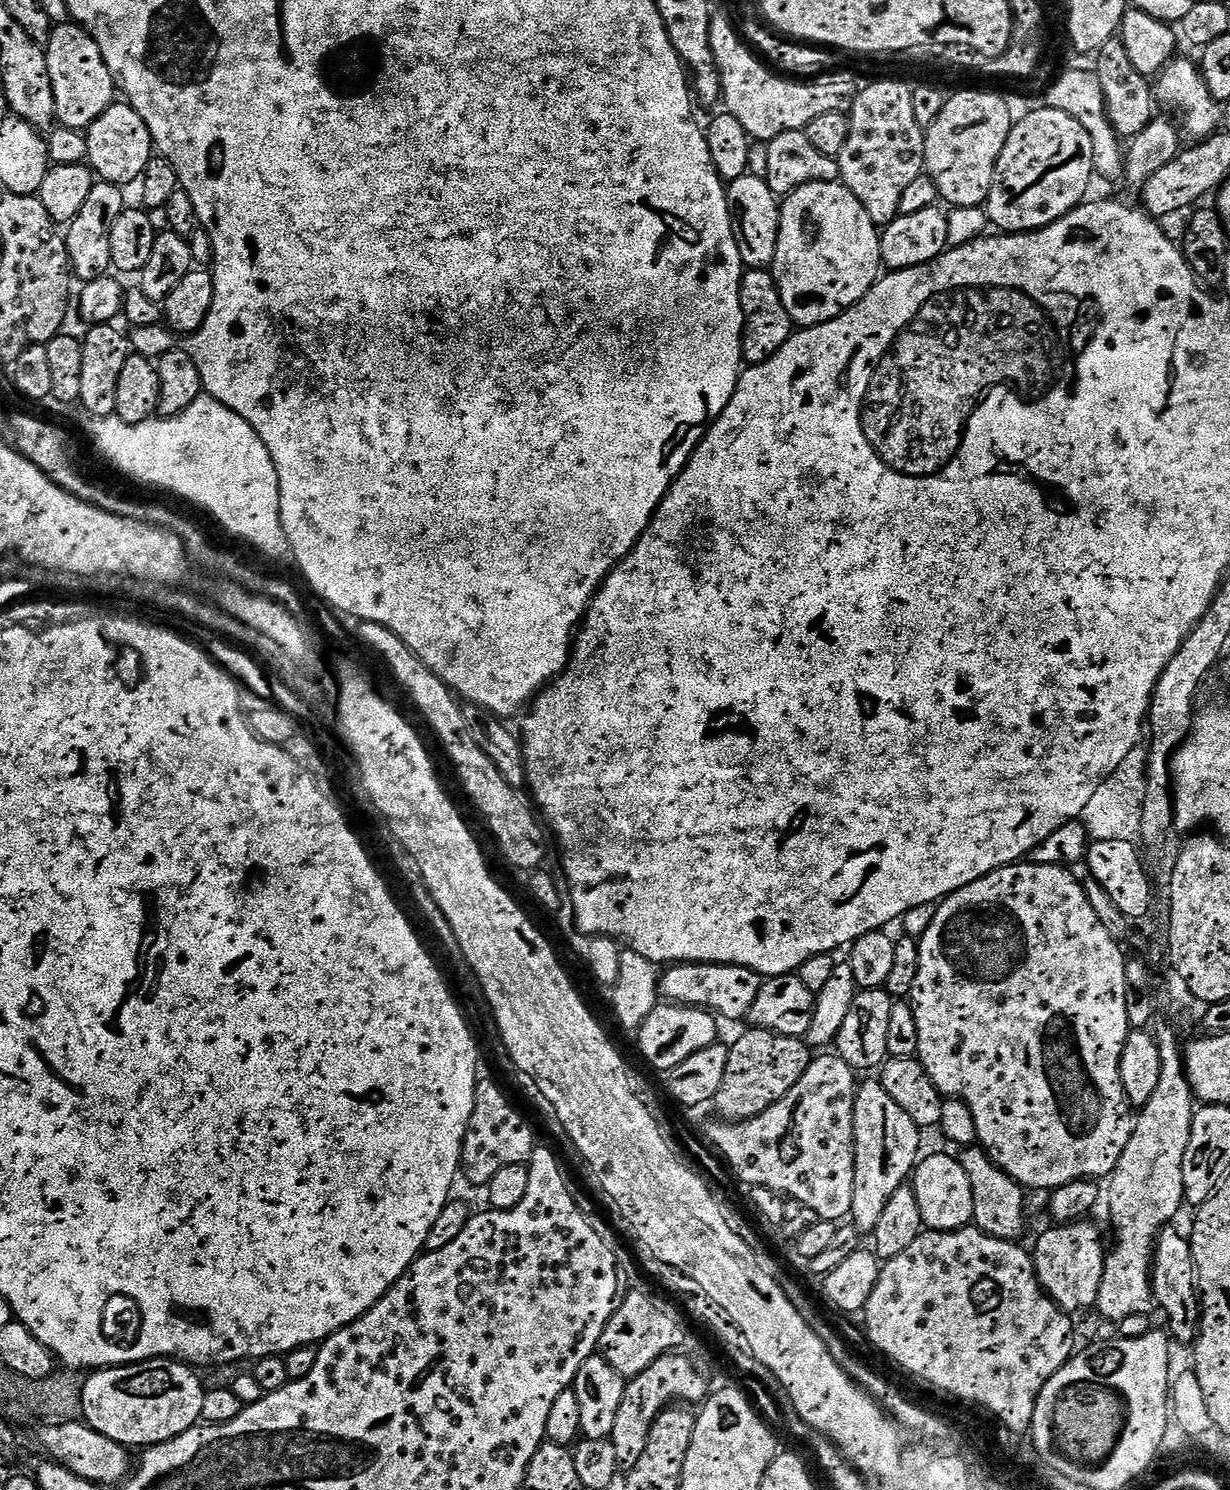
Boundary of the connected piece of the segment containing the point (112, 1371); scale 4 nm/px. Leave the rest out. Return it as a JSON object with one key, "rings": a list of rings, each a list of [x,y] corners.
{"rings":[[[171,1358],[142,1360],[93,1371],[89,1375],[92,1377],[83,1381],[83,1419],[98,1434],[129,1450],[170,1442],[201,1423],[206,1388],[192,1372],[195,1371],[189,1365]]]}

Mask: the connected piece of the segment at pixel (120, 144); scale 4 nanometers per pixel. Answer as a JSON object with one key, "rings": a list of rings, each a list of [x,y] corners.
{"rings":[[[114,102],[86,130],[87,163],[103,183],[135,185],[143,177],[146,166],[154,159],[152,135],[146,122],[127,102]]]}

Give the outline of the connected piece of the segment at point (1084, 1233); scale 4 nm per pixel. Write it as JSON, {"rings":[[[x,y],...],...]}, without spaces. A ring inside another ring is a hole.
{"rings":[[[1083,1218],[1075,1223],[1052,1226],[1036,1240],[1036,1252],[1031,1253],[1036,1267],[1036,1277],[1044,1293],[1062,1311],[1077,1314],[1083,1308],[1095,1309],[1099,1283],[1102,1280],[1106,1245],[1100,1241],[1100,1232],[1091,1224],[1091,1219]]]}

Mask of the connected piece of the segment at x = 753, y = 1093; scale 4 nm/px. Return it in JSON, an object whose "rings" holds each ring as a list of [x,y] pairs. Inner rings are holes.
{"rings":[[[749,1027],[736,1041],[731,1041],[726,1058],[726,1074],[722,1074],[722,1086],[714,1108],[721,1112],[728,1122],[749,1120],[762,1114],[774,1102],[778,1102],[806,1074],[814,1059],[811,1047],[799,1036],[783,1036],[770,1030]]]}

